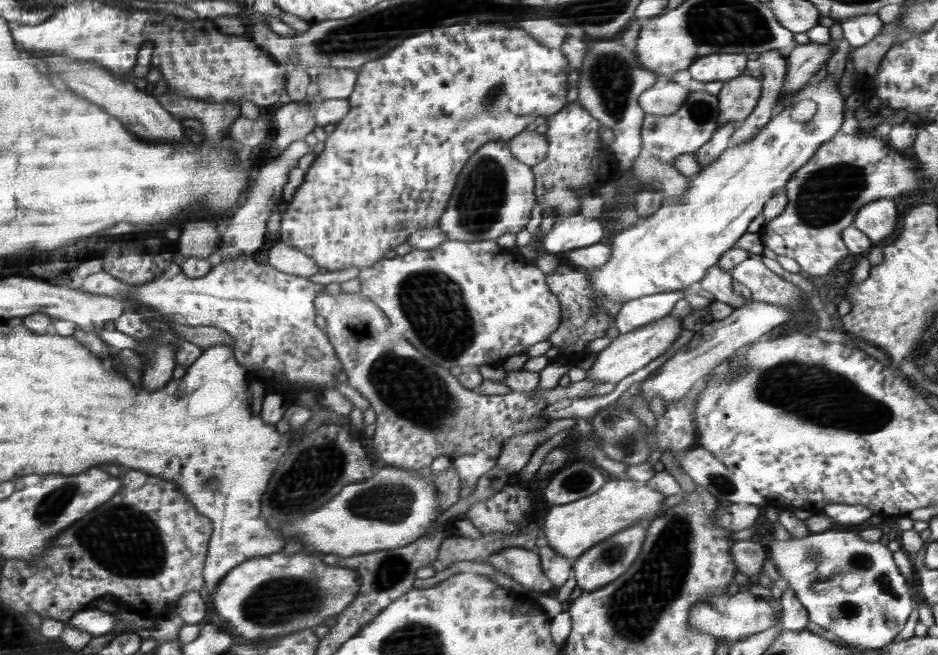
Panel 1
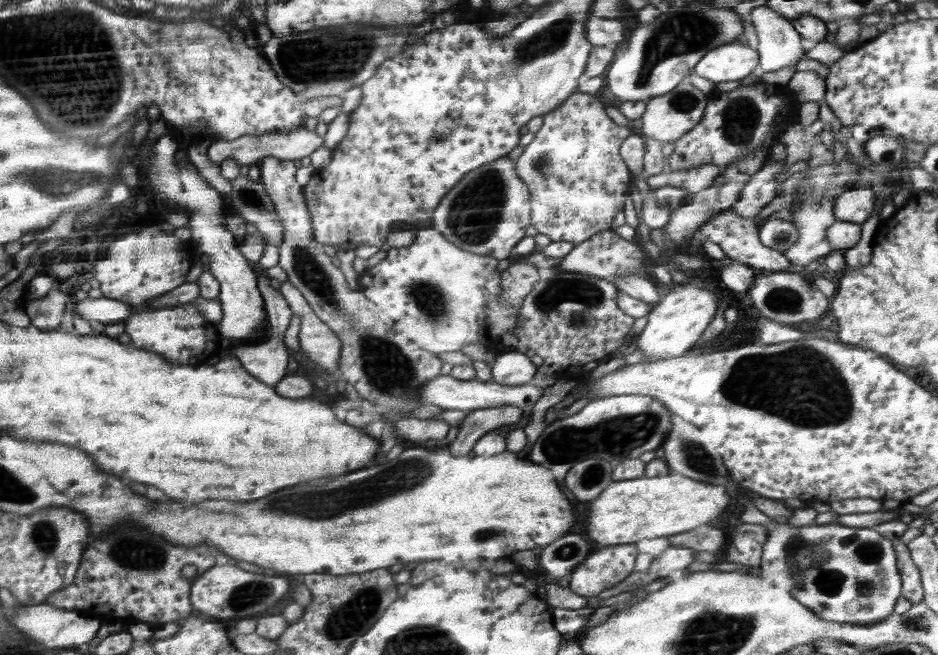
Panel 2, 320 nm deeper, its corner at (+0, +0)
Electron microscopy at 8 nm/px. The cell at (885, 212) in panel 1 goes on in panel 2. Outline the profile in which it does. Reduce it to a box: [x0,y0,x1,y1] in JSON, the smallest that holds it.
[833,182,874,222]

